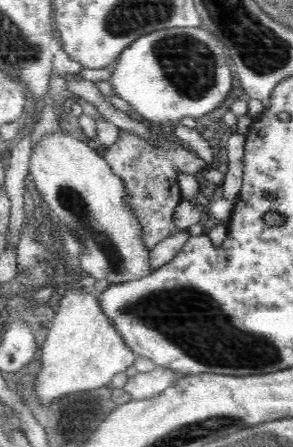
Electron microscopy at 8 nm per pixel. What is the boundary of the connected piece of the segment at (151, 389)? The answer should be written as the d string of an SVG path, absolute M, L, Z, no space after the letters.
M157 366L150 373L137 373L123 388L134 400L148 399L173 386L178 376L173 370Z

